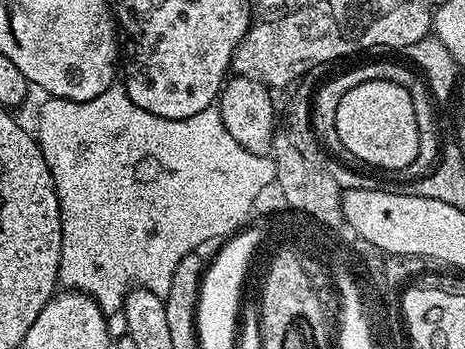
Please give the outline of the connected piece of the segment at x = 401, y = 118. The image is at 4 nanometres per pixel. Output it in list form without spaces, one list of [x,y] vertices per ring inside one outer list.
[[[375,78],[366,84],[358,84],[358,88],[350,88],[350,92],[342,96],[342,104],[338,104],[334,136],[341,141],[345,151],[349,150],[358,161],[365,162],[368,166],[381,166],[384,170],[407,171],[412,165],[414,156],[418,156],[420,151],[418,120],[408,86],[391,78]]]

